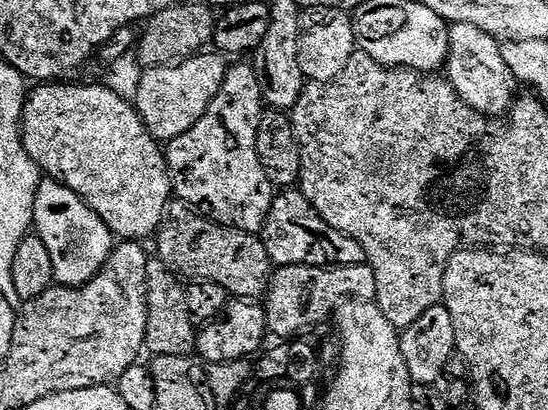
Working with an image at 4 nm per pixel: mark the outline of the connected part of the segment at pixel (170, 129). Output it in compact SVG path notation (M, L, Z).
M203 52L183 62L151 65L147 69L150 71L139 80L138 95L132 102L142 123L159 144L168 144L176 136L184 136L184 132L191 130L207 114L214 98L222 91L228 77L227 59L210 53Z

